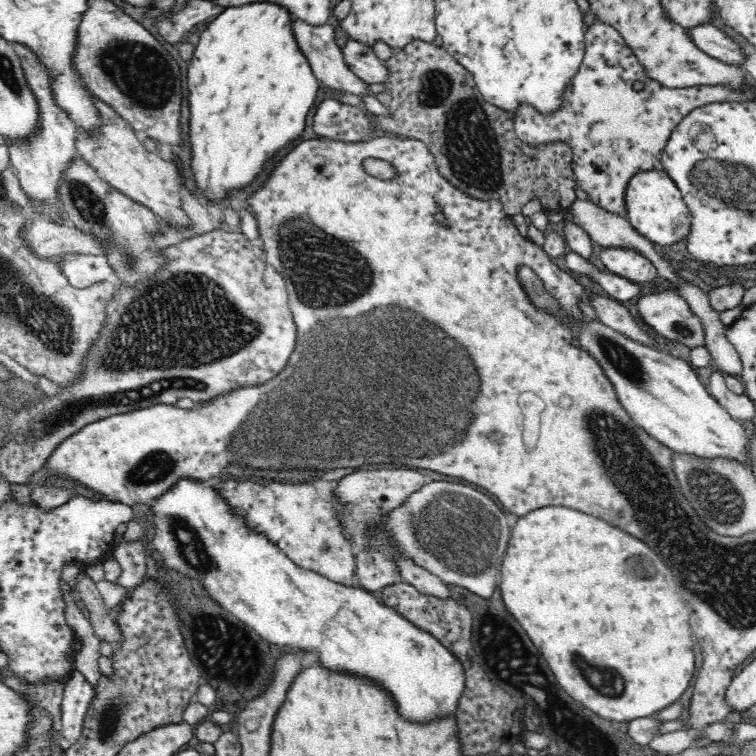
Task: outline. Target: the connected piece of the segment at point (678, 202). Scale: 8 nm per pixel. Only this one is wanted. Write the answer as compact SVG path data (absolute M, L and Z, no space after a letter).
M658 167L636 174L628 181L625 202L626 213L624 215L629 218L627 221L640 236L647 238L654 245L668 248L671 244L684 240L690 232L691 216L682 193L672 178Z

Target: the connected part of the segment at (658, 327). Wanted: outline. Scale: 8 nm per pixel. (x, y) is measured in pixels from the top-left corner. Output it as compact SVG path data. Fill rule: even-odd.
M674 289L646 295L637 304L640 316L654 332L688 346L702 346L704 335L698 330L690 305Z

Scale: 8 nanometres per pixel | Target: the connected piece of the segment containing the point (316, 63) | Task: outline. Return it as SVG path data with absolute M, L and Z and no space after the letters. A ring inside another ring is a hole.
M300 19L291 20L291 31L293 32L296 44L307 58L308 64L319 82L329 88L335 88L336 92L352 92L352 94L369 93L366 89L366 82L358 78L344 62L341 48L336 45L334 30L329 25L312 26Z

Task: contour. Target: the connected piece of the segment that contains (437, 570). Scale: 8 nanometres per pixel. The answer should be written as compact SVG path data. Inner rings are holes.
M429 480L400 508L390 512L386 531L398 551L410 555L441 581L462 586L486 600L496 592L496 574L506 552L510 528L504 512L486 495L460 483Z

